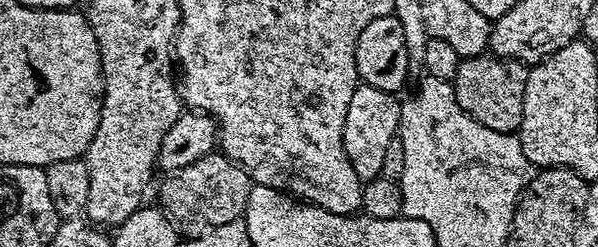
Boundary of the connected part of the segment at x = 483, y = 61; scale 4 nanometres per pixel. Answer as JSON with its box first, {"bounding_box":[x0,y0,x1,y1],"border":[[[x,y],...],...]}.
{"bounding_box":[453,55,530,134],"border":[[[483,55],[459,60],[453,79],[456,103],[472,119],[484,123],[493,131],[517,134],[524,119],[524,91],[528,87],[530,69],[520,61],[508,61],[505,57]]]}

